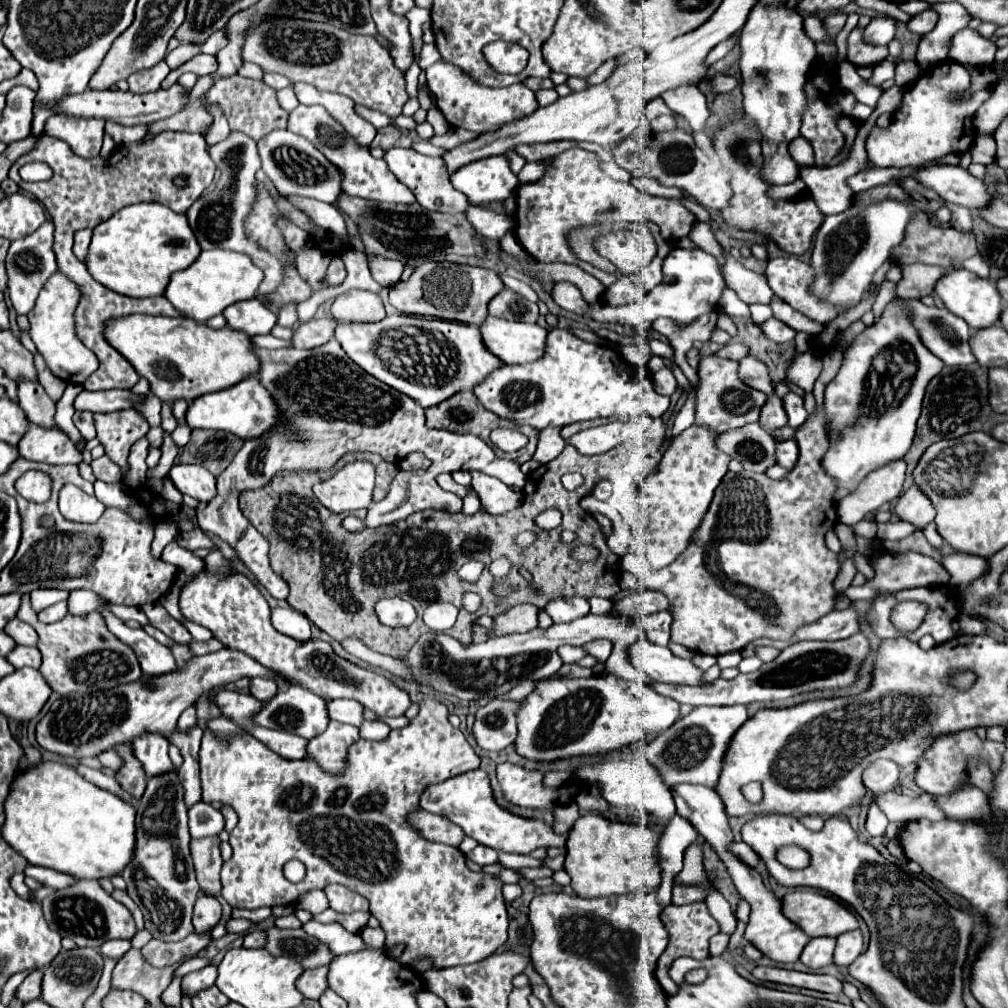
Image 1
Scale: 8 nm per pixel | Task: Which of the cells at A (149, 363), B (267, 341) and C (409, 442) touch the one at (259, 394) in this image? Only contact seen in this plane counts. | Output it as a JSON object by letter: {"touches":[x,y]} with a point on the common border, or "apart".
{"A":{"touches":[222,390]},"B":"apart","C":{"touches":[277,409]}}

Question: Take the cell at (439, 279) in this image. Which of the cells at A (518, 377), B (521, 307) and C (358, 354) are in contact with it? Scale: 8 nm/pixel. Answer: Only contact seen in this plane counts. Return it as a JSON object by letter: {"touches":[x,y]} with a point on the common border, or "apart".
{"A":"apart","B":{"touches":[492,298]},"C":{"touches":[456,321]}}

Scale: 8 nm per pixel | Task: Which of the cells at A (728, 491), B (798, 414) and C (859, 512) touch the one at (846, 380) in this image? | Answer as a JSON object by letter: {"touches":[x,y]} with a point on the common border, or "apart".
{"A":{"touches":[827,427]},"B":"apart","C":{"touches":[875,470]}}

